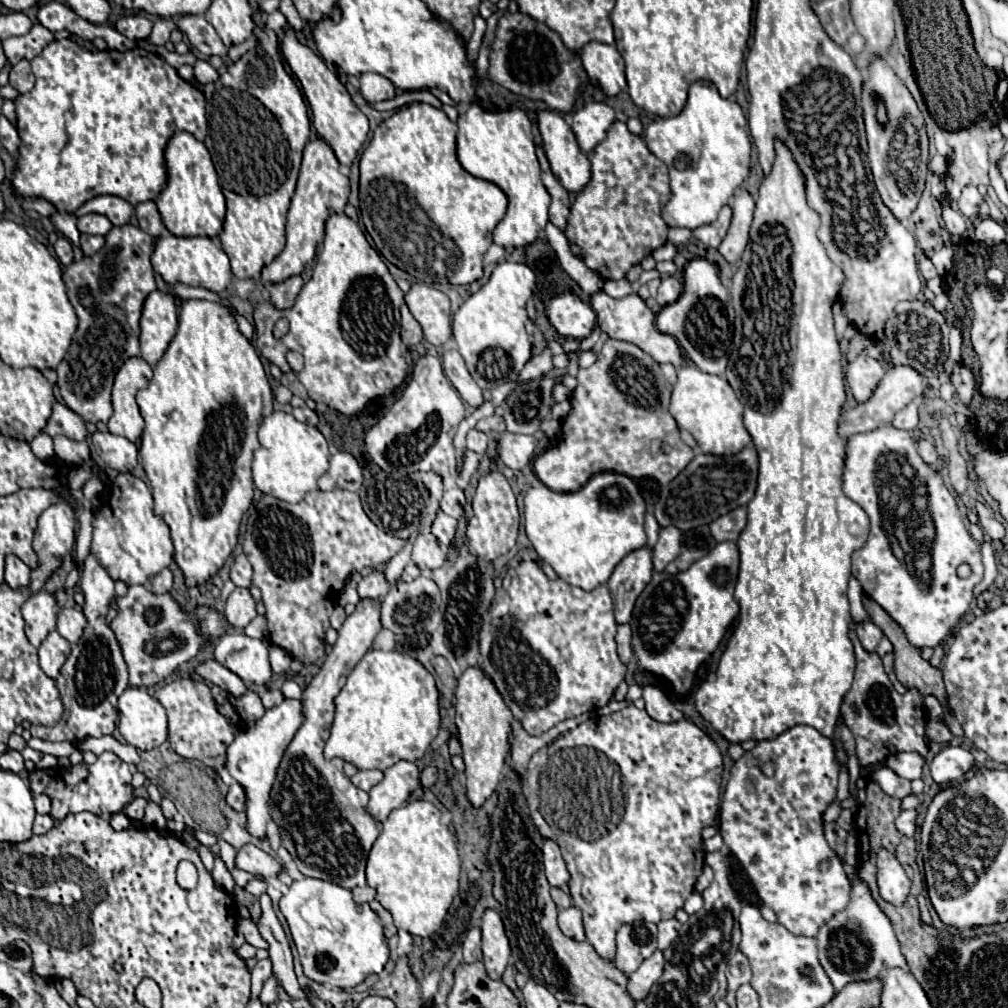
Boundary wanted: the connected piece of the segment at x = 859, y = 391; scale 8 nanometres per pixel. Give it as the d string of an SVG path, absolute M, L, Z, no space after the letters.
M860 353L854 361L848 363L846 369L846 379L848 385L854 393L854 399L858 403L864 403L866 399L870 399L870 395L874 393L874 387L880 383L882 375L884 375L884 367L880 361L872 359L866 353Z

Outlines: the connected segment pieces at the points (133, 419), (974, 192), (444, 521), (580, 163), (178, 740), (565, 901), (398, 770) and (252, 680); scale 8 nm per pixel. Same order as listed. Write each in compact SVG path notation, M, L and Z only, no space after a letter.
M142 357L128 359L114 379L112 407L114 415L108 421L108 431L112 435L122 435L132 443L144 431L144 419L136 405L136 393L146 389L152 379L152 367Z
M968 185L968 187L964 187L962 197L958 199L958 209L966 217L976 217L978 215L978 207L980 207L982 201L984 201L984 197L980 195L980 191L974 185Z
M442 511L438 513L434 525L432 525L432 533L436 535L436 539L444 545L450 545L452 539L454 539L454 533L456 533L456 519L454 517L448 517L444 515Z
M538 109L536 121L554 177L558 177L570 193L578 193L590 181L590 161L580 151L574 131L564 117L554 111Z
M176 679L156 689L152 697L156 697L168 713L168 741L178 755L186 759L198 759L214 771L216 767L224 765L224 753L228 743L232 743L236 737L236 727L218 713L216 703L210 697L210 687L206 683L194 679Z
M552 887L552 889L550 889L550 895L552 895L554 903L558 905L558 909L566 909L566 907L572 905L572 897L570 897L566 891L562 891L560 887Z
M398 761L384 771L384 779L370 789L366 811L380 823L386 821L390 811L402 807L412 791L420 785L418 767L410 761Z
M240 631L226 633L214 649L216 661L234 671L246 685L264 685L272 677L268 645Z

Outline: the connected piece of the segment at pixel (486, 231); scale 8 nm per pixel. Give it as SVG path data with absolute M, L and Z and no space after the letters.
M410 103L384 119L360 157L360 213L366 231L384 259L418 281L436 285L444 277L452 285L466 285L482 277L482 259L492 245L492 231L506 213L506 195L494 183L472 177L456 157L456 125L442 109Z

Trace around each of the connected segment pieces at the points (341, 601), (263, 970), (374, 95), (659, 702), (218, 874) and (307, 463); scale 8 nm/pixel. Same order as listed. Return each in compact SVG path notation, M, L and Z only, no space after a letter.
M346 584L344 589L339 594L338 604L344 607L348 603L356 605L358 601L360 601L360 598L357 593L357 590Z
M263 959L252 969L252 993L250 993L252 997L250 999L258 999L258 993L260 993L262 985L264 985L264 981L270 979L270 977L272 977L270 959Z
M362 73L360 75L360 93L362 97L372 105L384 99L392 99L396 93L396 87L390 79L376 75L376 73Z
M644 687L644 701L646 701L646 713L660 721L660 723L674 723L680 721L684 715L676 709L676 705L658 689L658 687Z
M216 857L216 861L214 861L212 875L214 875L214 881L216 881L216 885L218 885L220 889L224 889L226 893L232 893L232 891L234 891L236 883L234 883L230 871L226 869L226 865L224 865L224 861L222 861L220 857Z
M274 411L264 419L258 431L260 447L254 453L252 461L253 482L262 493L276 499L298 503L308 491L314 491L318 479L328 471L328 443L324 435L306 423L296 421L290 413Z

